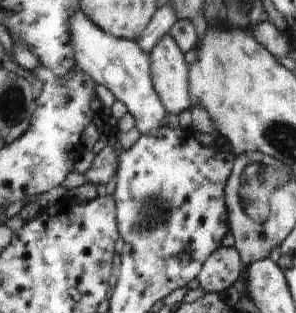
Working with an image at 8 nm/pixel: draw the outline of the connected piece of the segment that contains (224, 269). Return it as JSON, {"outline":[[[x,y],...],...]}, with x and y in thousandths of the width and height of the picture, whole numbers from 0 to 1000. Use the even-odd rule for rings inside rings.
{"outline":[[[791,789],[723,799],[682,840],[666,891],[693,936],[740,936],[804,901],[811,869],[811,818]]]}

